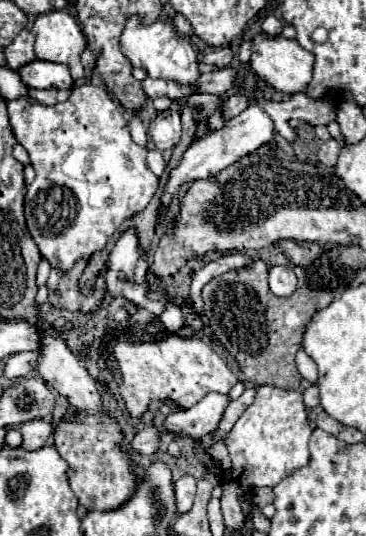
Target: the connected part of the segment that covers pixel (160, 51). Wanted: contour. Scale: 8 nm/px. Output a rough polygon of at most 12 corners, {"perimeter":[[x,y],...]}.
{"perimeter":[[129,16],[121,52],[151,78],[193,84],[197,52],[167,18]]}

